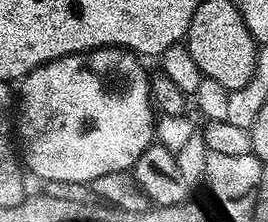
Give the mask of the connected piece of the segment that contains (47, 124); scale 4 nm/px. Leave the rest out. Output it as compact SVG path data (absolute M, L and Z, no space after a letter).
M96 47L92 51L83 51L77 55L58 57L38 69L34 69L29 75L24 76L18 87L18 147L22 152L22 163L29 172L33 171L40 181L72 181L89 184L94 177L103 174L127 172L135 168L138 157L147 147L154 143L154 104L152 101L152 84L149 72L144 72L136 52L125 51L123 47Z

